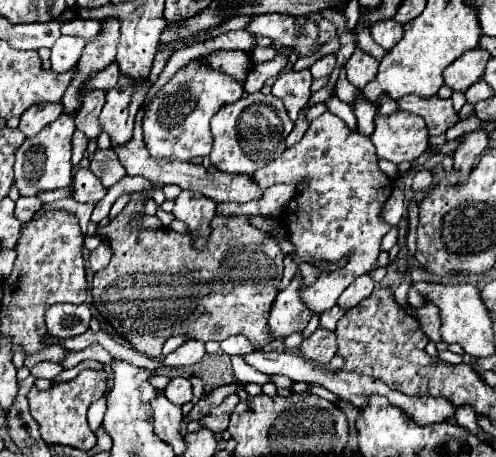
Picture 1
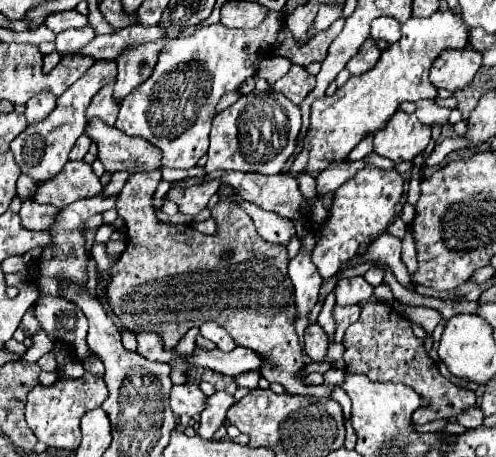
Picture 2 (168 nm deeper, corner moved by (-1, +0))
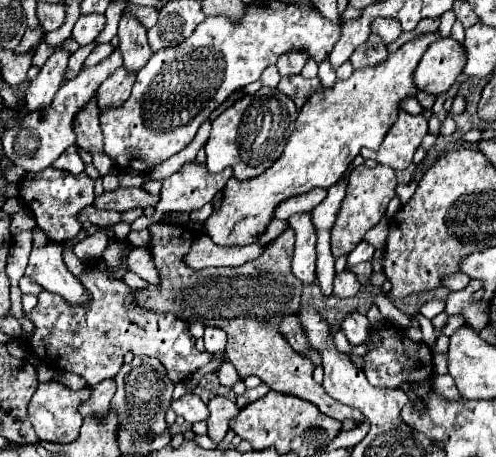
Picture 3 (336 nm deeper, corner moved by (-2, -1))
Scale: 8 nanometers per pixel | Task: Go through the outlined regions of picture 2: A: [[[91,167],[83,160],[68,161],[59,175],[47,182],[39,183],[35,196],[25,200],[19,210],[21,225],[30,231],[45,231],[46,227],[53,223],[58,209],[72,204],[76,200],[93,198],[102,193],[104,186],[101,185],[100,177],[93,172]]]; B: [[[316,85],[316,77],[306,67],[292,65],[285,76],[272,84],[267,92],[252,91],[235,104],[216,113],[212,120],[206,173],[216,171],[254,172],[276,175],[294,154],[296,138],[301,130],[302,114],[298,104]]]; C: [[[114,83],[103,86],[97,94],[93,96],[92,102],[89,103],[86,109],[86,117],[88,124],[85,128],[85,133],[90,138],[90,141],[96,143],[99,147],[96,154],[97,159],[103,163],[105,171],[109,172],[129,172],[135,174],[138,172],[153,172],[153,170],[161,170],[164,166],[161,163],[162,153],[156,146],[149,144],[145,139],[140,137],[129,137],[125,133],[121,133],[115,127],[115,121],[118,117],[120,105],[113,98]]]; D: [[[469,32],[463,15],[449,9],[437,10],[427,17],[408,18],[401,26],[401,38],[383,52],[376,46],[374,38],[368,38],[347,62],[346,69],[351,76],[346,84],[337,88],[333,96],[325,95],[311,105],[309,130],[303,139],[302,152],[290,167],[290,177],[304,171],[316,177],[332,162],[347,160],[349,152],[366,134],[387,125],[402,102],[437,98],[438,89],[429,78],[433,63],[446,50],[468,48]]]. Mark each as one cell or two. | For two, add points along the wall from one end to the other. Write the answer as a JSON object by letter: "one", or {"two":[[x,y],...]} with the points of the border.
{"A":{"two":[[31,199],[35,199],[40,203],[51,204],[57,209]]},"B":{"two":[[271,90],[282,93],[297,105]]},"C":{"two":[[89,120],[96,117],[109,125],[114,125]]},"D":{"two":[[382,52],[374,65],[367,71],[351,76]]}}

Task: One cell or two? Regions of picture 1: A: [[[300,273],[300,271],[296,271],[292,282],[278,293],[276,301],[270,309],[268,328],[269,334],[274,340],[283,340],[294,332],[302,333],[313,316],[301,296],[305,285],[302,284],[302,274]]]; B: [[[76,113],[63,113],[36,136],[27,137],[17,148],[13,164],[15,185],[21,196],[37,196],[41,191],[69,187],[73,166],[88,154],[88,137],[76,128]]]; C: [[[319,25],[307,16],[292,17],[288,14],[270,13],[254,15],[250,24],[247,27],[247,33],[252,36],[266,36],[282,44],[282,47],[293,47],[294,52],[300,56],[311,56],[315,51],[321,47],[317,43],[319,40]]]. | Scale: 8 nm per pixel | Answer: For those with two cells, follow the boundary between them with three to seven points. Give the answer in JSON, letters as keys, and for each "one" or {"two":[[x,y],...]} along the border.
{"A":"one","B":{"two":[[76,128],[73,131],[70,143],[70,161],[73,165]]},"C":"one"}

